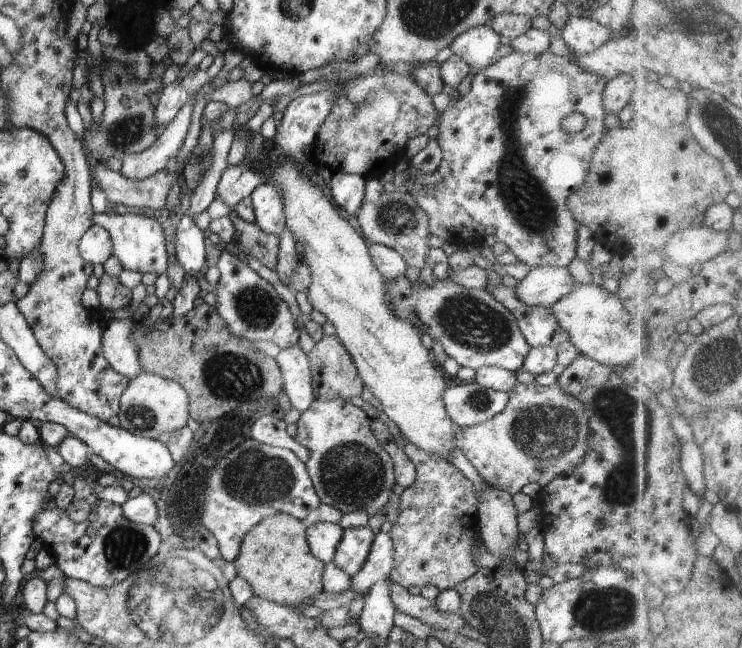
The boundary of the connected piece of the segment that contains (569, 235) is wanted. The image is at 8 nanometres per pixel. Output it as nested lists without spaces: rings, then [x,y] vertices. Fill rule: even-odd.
[[[504,50],[490,66],[483,68],[478,74],[474,74],[470,91],[464,96],[457,96],[456,99],[452,99],[448,107],[437,117],[438,135],[436,140],[443,152],[440,166],[433,173],[425,175],[415,175],[414,171],[409,170],[403,172],[403,176],[405,177],[403,189],[414,197],[417,205],[426,213],[429,220],[428,230],[430,234],[460,247],[465,247],[469,243],[479,245],[485,236],[494,234],[497,240],[504,242],[508,246],[518,261],[525,262],[531,267],[546,265],[568,267],[570,262],[577,257],[576,239],[579,223],[576,222],[576,219],[568,210],[567,198],[573,190],[579,189],[584,184],[591,167],[590,163],[594,149],[607,131],[605,125],[607,112],[603,107],[603,90],[607,84],[607,78],[585,71],[580,65],[573,63],[568,58],[553,55],[550,51],[538,54],[520,54],[516,51]],[[569,112],[579,112],[587,118],[586,126],[582,132],[569,135],[561,129],[562,119]]]

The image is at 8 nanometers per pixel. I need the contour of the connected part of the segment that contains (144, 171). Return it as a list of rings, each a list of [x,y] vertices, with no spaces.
[[[194,97],[188,98],[176,118],[160,130],[156,142],[146,150],[123,156],[120,174],[133,181],[141,181],[166,168],[168,160],[174,158],[184,144],[194,110]]]

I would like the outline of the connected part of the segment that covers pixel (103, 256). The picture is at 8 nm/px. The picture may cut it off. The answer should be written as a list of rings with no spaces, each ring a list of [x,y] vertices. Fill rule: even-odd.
[[[93,224],[80,238],[79,251],[88,264],[104,264],[113,255],[109,232],[104,227]]]

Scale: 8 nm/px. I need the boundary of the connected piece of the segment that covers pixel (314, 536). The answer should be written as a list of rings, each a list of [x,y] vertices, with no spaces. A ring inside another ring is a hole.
[[[316,523],[307,526],[307,543],[311,553],[324,564],[333,562],[343,530],[338,523]]]

